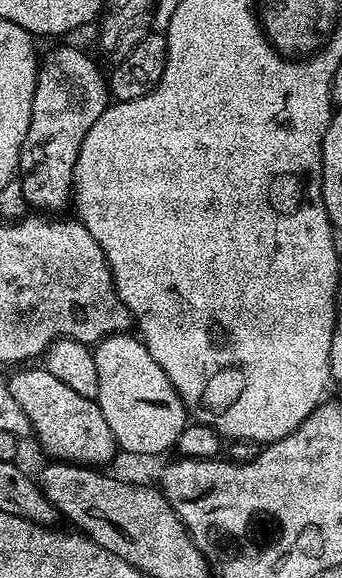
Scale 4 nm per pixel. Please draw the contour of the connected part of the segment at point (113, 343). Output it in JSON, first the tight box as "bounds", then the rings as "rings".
{"bounds":[92,333,187,455],"rings":[[[133,333],[109,335],[92,348],[95,359],[95,370],[99,373],[99,393],[96,400],[118,448],[122,452],[130,451],[133,455],[161,455],[165,450],[176,448],[177,438],[183,433],[187,422],[185,402],[171,385],[167,373],[155,365],[155,357],[147,353],[145,344]]]}

